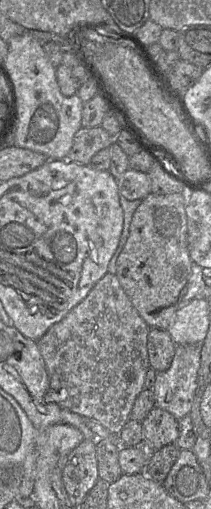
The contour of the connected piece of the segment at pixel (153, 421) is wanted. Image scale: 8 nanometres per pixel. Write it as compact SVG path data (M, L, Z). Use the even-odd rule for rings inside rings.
M154 407L142 421L143 444L148 450L158 450L175 444L179 437L178 420L169 412Z

